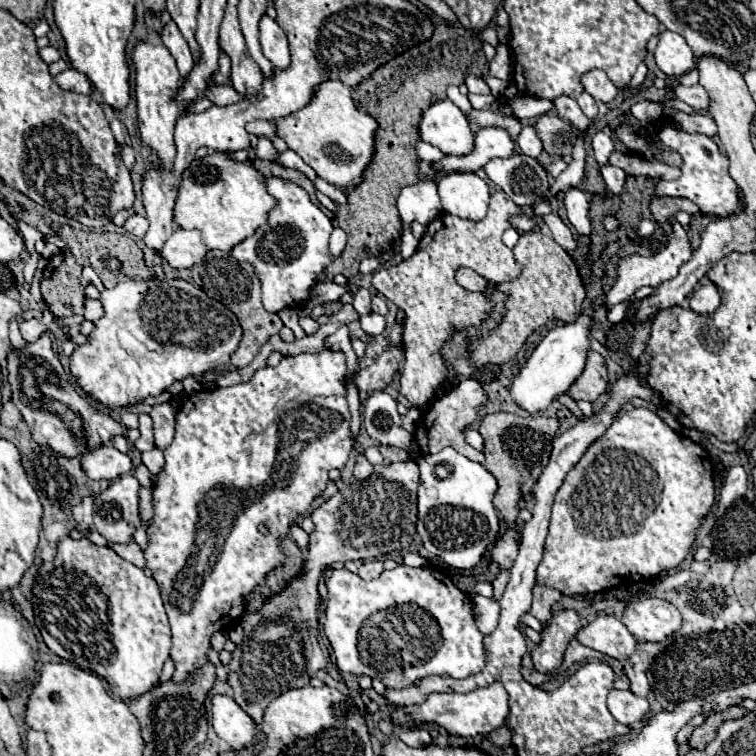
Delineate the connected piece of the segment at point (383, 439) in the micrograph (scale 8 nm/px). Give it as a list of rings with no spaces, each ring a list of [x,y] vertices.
[[[376,390],[374,394],[370,394],[362,414],[364,426],[368,434],[380,444],[398,446],[402,450],[414,450],[414,436],[402,428],[396,404],[396,398],[390,396],[386,390]]]

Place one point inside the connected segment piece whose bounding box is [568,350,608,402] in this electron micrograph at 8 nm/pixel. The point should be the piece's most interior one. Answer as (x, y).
(594, 381)

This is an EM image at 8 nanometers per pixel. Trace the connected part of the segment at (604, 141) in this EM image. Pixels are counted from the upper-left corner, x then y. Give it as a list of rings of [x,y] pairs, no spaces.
[[[602,130],[600,132],[596,132],[594,134],[594,138],[592,138],[592,148],[594,148],[594,156],[596,156],[596,160],[598,160],[598,164],[600,166],[604,166],[604,164],[608,164],[608,156],[612,154],[612,140],[610,140],[610,136],[608,134],[604,134]]]

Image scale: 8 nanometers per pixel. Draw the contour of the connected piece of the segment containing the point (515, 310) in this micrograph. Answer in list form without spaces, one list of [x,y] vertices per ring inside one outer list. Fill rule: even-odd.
[[[524,232],[514,246],[514,256],[520,264],[524,264],[524,272],[512,282],[498,284],[498,290],[510,294],[506,300],[506,316],[488,338],[472,342],[472,358],[476,366],[510,362],[536,328],[550,320],[574,322],[582,312],[586,292],[578,268],[572,256],[562,246],[558,246],[554,238],[544,236],[542,232]]]

